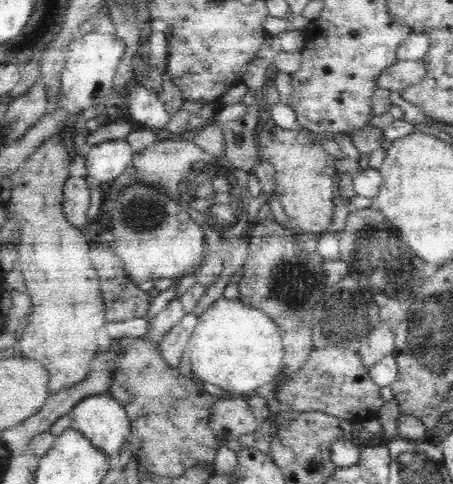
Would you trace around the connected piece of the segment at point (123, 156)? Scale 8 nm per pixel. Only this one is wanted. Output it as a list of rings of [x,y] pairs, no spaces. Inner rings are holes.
[[[125,138],[92,145],[84,156],[85,167],[94,183],[114,181],[131,164],[132,147]]]

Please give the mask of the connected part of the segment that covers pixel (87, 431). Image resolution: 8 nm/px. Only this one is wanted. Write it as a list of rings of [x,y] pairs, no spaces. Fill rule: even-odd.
[[[108,392],[90,395],[77,402],[73,412],[79,430],[92,441],[94,447],[106,453],[108,457],[116,453],[120,454],[120,448],[128,438],[126,432],[128,432],[130,420],[118,399],[110,397]]]

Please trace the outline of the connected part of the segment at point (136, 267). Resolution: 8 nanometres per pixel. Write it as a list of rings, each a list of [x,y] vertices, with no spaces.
[[[134,182],[130,183],[130,186],[126,190],[122,190],[122,194],[118,198],[114,198],[110,203],[110,199],[106,198],[103,203],[103,207],[108,210],[108,215],[110,215],[110,228],[108,228],[108,233],[103,233],[106,236],[107,245],[111,250],[116,248],[116,255],[122,261],[122,267],[124,267],[124,272],[127,274],[127,277],[134,281],[147,281],[154,280],[156,278],[175,278],[179,279],[185,274],[193,273],[198,266],[201,265],[204,258],[204,234],[203,230],[194,220],[189,218],[187,212],[185,212],[170,196],[167,196],[163,190],[160,188],[153,188],[152,185],[143,184],[143,182]]]

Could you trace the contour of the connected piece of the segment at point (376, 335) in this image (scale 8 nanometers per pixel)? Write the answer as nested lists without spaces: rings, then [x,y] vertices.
[[[388,322],[378,324],[376,328],[366,334],[360,340],[360,348],[357,353],[360,355],[361,363],[366,367],[374,366],[384,356],[393,352],[395,347],[395,335],[392,334]]]

